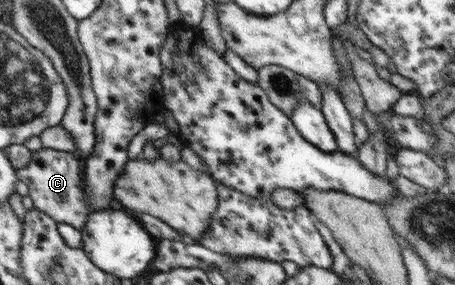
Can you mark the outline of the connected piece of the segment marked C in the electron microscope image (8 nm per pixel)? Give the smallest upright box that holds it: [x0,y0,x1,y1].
[16,147,92,231]

